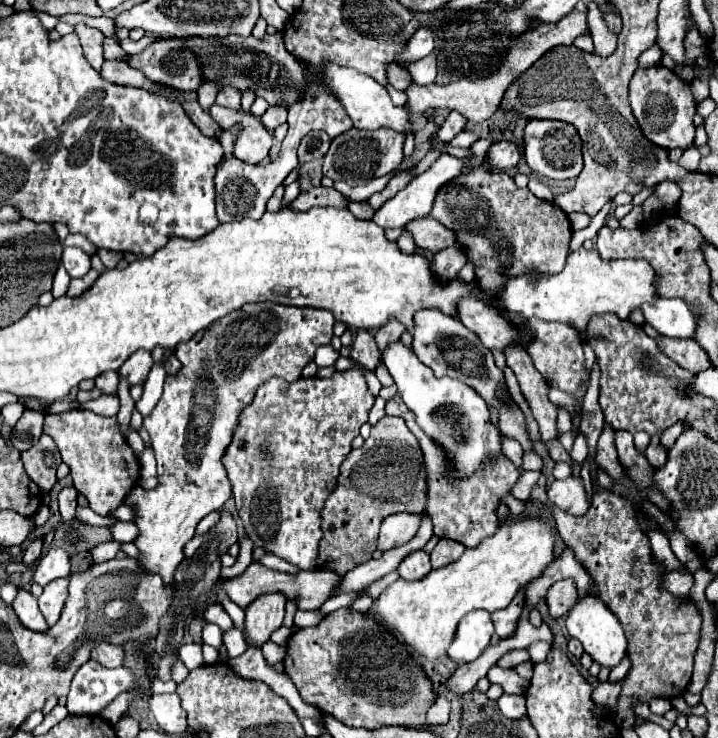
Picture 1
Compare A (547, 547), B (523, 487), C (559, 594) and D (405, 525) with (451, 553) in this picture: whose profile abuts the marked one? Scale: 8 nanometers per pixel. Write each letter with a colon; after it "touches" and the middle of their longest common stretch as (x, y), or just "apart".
A: touches (451, 562)
B: apart
C: apart
D: apart

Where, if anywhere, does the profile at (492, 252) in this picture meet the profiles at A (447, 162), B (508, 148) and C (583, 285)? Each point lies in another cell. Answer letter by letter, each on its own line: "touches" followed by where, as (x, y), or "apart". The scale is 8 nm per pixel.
A: touches (448, 182)
B: touches (501, 170)
C: touches (541, 273)

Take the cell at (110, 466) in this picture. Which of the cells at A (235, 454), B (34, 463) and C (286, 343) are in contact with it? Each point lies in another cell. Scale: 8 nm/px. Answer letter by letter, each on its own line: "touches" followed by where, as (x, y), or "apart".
A: apart
B: touches (55, 444)
C: touches (128, 492)

